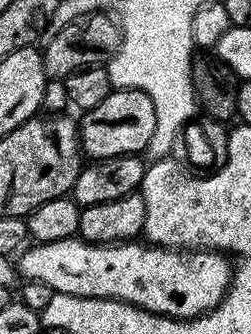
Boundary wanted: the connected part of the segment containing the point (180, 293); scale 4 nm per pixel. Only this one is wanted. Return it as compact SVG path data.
M75 236L51 242L34 242L27 245L17 258L18 270L23 279L40 280L40 284L48 284L48 288L52 288L55 294L81 298L114 298L117 302L127 302L141 310L163 314L166 318L198 318L201 314L214 310L230 289L232 277L232 262L230 266L231 259L225 253L217 250L155 246L145 240L111 242L109 246L97 246Z

